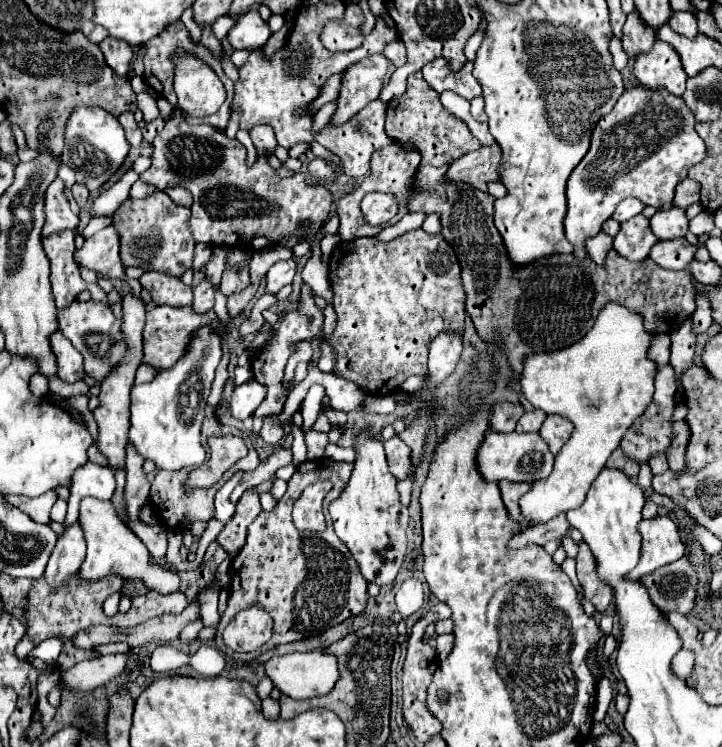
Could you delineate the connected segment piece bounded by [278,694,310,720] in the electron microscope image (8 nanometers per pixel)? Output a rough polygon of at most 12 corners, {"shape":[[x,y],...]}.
{"shape":[[280,696],[280,716],[286,720],[308,710],[310,700]]}

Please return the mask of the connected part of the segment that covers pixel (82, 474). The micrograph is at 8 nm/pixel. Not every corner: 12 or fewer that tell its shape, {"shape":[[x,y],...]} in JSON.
{"shape":[[84,464],[74,474],[64,526],[78,518],[84,496],[110,500],[116,478],[110,468]]}

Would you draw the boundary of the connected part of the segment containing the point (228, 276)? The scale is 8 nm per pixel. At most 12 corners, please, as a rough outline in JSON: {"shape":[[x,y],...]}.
{"shape":[[226,270],[222,294],[230,296],[250,286],[248,270]]}

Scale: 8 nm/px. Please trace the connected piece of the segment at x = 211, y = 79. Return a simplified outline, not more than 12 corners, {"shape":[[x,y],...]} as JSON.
{"shape":[[186,50],[172,64],[178,108],[218,112],[226,90],[212,66]]}

